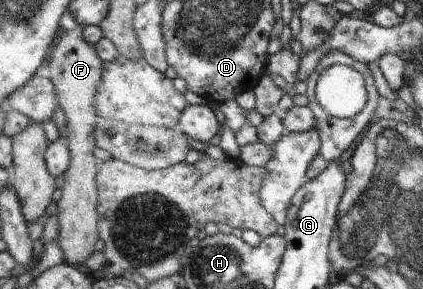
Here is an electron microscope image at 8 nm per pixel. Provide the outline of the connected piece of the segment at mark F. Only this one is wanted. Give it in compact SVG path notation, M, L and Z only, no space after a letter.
M82 26L63 31L46 67L46 74L56 86L60 107L65 113L66 124L70 127L70 137L66 142L72 153L72 161L70 169L64 174L66 185L59 191L56 200L57 215L60 219L60 237L57 242L64 251L67 263L76 266L76 269L79 266L86 267L84 260L96 252L94 245L100 239L97 182L99 161L94 157L94 149L98 145L94 129L99 125L101 117L96 113L94 97L102 81L102 67L105 63L100 59L94 45L90 45L82 33L84 33Z

